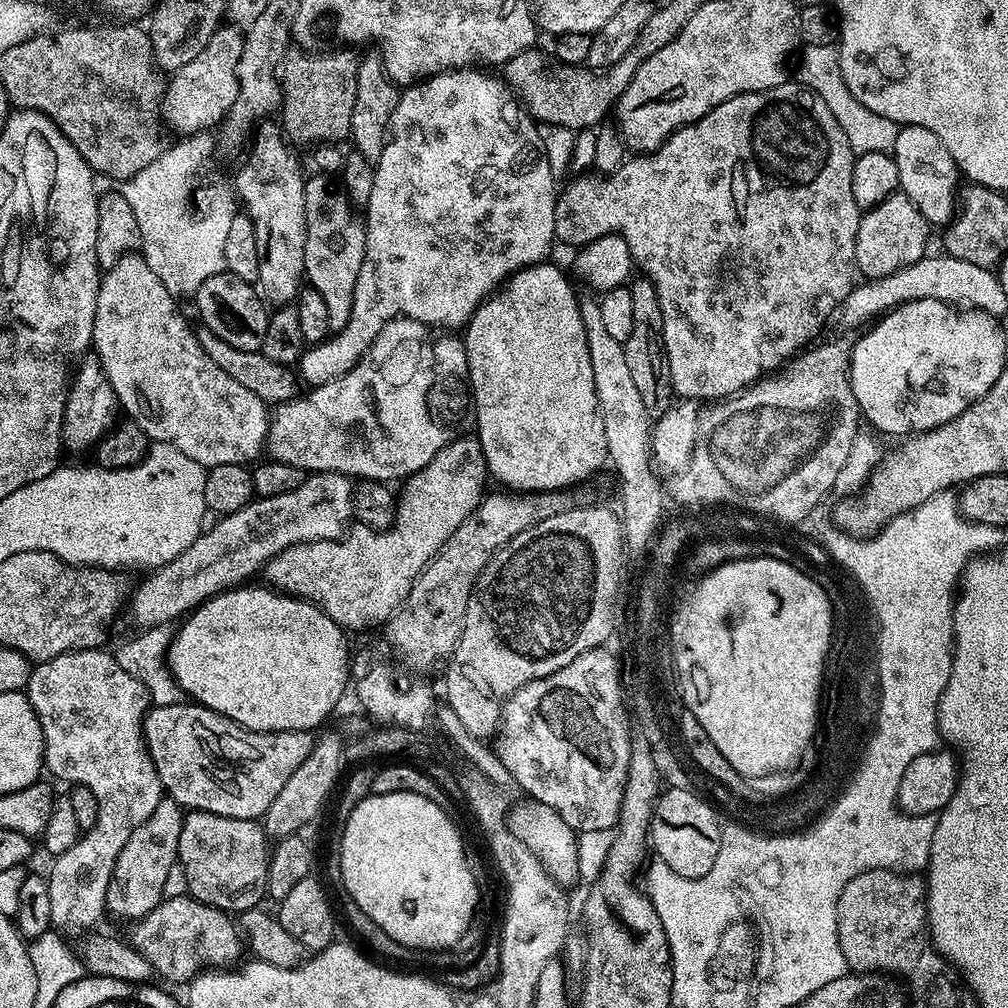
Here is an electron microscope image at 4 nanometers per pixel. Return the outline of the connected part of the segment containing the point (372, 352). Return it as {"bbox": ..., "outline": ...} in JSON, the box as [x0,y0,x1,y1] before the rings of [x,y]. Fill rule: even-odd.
{"bbox":[270,318,470,480],"outline":[[[397,318],[388,321],[384,329],[376,336],[371,348],[364,353],[364,356],[347,369],[339,378],[333,378],[319,386],[311,389],[308,400],[295,398],[281,403],[270,416],[270,436],[282,443],[288,444],[292,452],[305,452],[308,455],[308,464],[306,468],[309,473],[315,474],[353,474],[366,476],[370,480],[388,480],[395,472],[404,471],[404,474],[419,472],[421,468],[431,462],[438,453],[453,439],[452,431],[456,428],[456,423],[460,420],[460,415],[464,412],[464,407],[470,404],[470,388],[468,385],[468,359],[464,353],[463,339],[456,340],[452,334],[433,334],[425,325],[418,323],[416,320],[407,318]]]}

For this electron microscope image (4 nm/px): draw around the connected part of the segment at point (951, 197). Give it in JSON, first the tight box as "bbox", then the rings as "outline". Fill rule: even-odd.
{"bbox":[890,124,962,225],"outline":[[[909,124],[901,127],[898,138],[894,142],[894,150],[890,154],[898,166],[899,191],[908,196],[910,202],[914,202],[914,206],[918,206],[920,213],[928,219],[929,225],[947,225],[958,212],[958,207],[956,208],[956,183],[962,180],[962,173],[957,168],[956,159],[950,154],[950,150],[946,150],[942,138],[938,138],[938,134],[934,134],[922,126]]]}

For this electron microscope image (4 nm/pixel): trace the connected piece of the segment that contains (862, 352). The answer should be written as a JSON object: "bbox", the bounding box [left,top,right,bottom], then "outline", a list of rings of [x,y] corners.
{"bbox":[848,298,1006,434],"outline":[[[934,298],[910,301],[893,308],[864,337],[852,345],[848,377],[854,390],[854,398],[860,407],[860,415],[880,432],[900,434],[900,424],[894,420],[935,420],[932,404],[926,402],[931,396],[973,396],[975,400],[994,386],[1006,366],[1004,360],[1004,332],[996,325],[991,311],[966,310],[955,312],[951,303]]]}

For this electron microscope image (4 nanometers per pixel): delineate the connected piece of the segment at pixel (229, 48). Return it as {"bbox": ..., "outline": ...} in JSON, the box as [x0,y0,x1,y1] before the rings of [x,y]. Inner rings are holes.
{"bbox":[162,26,244,138],"outline":[[[221,26],[210,37],[208,44],[198,54],[198,58],[190,58],[186,66],[177,72],[171,73],[164,89],[162,101],[162,120],[176,132],[181,132],[181,137],[187,138],[193,134],[204,134],[216,123],[223,121],[231,112],[238,94],[238,58],[242,56],[244,37],[241,29],[236,26]]]}

